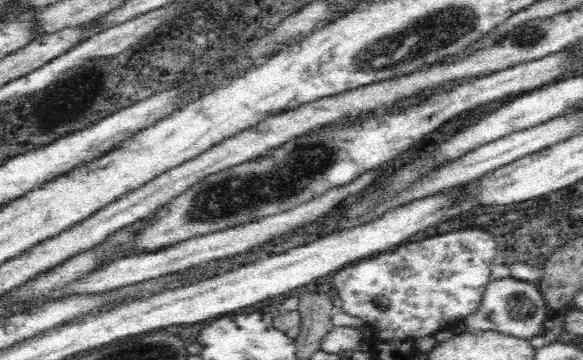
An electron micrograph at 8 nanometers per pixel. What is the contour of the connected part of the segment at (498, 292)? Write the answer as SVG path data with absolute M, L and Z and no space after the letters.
M510 275L505 278L493 278L487 284L479 309L462 321L462 328L472 333L493 330L530 340L531 337L544 333L545 319L547 319L547 304L540 292L539 284Z

